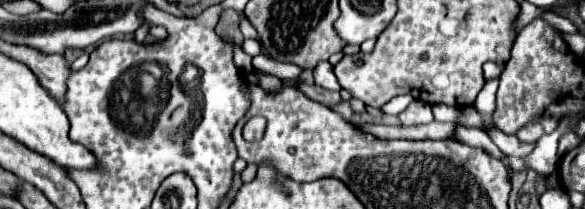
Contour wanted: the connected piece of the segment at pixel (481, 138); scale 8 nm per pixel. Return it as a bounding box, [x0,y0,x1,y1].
[456,126,506,160]

